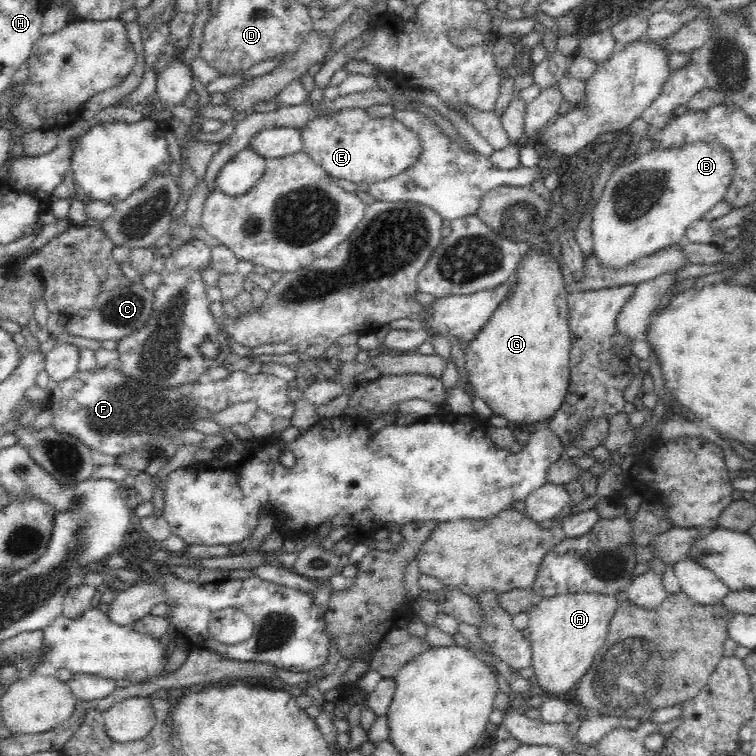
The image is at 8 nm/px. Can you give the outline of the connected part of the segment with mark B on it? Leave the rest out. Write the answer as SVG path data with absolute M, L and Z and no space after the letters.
M694 142L678 150L655 149L626 166L619 165L612 172L592 212L592 253L599 264L616 270L623 269L640 262L640 258L679 244L692 222L702 219L707 210L722 200L735 172L734 164L732 154L722 146Z

